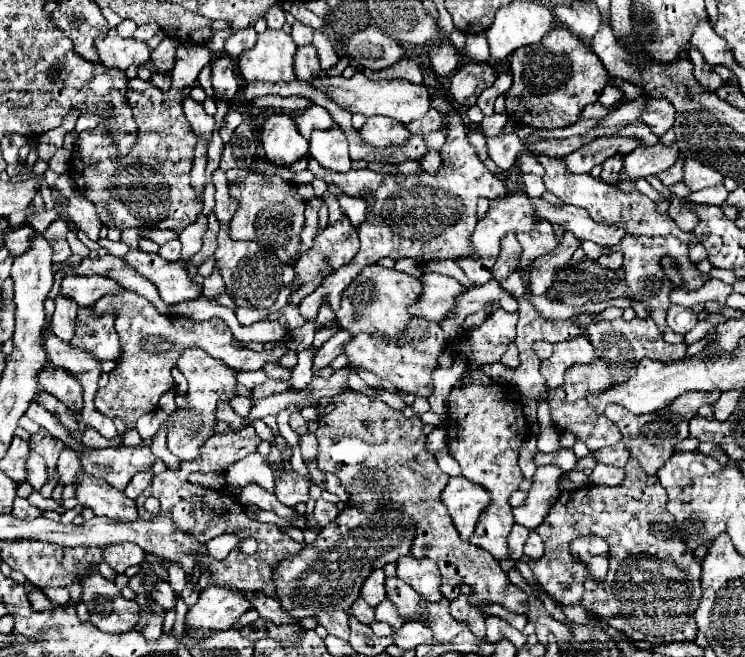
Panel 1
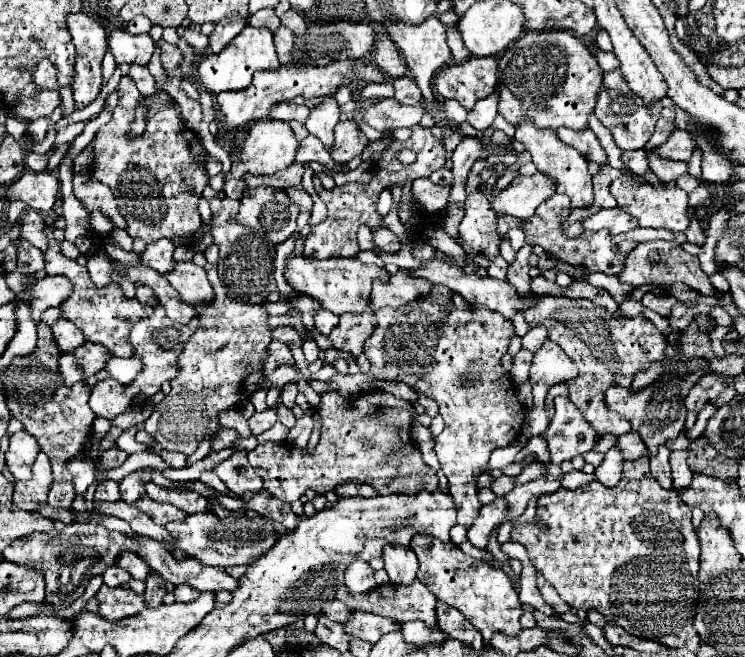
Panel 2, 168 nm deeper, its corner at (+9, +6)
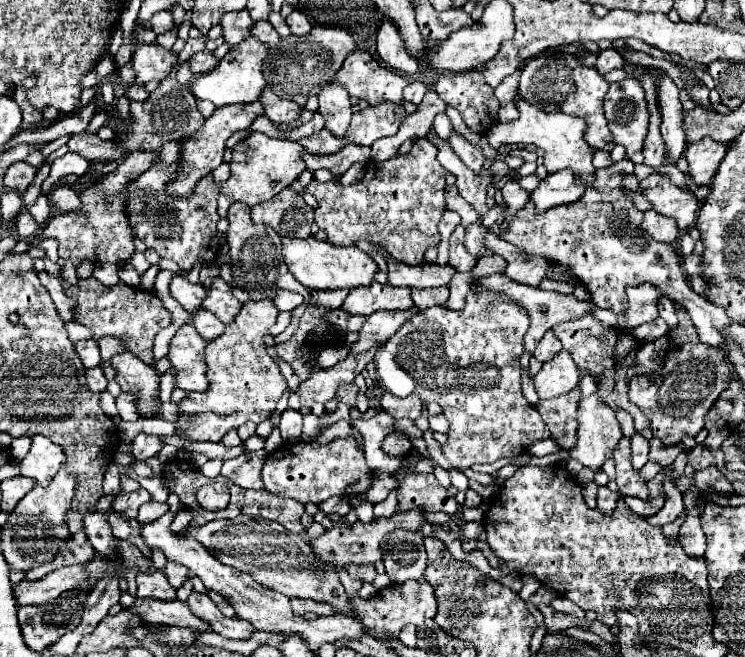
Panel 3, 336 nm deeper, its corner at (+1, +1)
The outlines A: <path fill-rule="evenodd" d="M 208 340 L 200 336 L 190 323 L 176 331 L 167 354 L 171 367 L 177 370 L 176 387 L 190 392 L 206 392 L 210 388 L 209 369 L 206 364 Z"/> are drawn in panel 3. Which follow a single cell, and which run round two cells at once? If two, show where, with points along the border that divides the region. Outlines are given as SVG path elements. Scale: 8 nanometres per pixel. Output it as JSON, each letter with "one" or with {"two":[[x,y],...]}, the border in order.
{"A":"one"}

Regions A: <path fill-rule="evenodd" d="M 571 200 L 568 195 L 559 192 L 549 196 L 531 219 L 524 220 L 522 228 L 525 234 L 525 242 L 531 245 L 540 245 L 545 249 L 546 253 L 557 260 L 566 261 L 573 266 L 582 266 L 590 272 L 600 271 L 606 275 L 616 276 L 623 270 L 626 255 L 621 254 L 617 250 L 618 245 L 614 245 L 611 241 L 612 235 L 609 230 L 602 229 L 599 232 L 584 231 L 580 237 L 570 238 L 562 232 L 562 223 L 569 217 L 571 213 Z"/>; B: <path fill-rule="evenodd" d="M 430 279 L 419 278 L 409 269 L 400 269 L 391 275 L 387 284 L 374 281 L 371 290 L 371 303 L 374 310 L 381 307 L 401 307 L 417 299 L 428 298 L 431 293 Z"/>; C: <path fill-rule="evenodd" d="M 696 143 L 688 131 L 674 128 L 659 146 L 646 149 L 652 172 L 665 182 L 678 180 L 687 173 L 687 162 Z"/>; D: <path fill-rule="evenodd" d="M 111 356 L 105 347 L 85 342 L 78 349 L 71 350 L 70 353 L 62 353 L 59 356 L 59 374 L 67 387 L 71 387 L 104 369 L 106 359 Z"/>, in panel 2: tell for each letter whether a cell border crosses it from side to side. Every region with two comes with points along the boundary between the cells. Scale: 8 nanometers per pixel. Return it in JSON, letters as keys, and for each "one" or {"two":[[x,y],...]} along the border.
{"A":"one","B":"one","C":{"two":[[651,151],[663,158],[686,162]]},"D":{"two":[[70,353],[81,369],[82,379]]}}

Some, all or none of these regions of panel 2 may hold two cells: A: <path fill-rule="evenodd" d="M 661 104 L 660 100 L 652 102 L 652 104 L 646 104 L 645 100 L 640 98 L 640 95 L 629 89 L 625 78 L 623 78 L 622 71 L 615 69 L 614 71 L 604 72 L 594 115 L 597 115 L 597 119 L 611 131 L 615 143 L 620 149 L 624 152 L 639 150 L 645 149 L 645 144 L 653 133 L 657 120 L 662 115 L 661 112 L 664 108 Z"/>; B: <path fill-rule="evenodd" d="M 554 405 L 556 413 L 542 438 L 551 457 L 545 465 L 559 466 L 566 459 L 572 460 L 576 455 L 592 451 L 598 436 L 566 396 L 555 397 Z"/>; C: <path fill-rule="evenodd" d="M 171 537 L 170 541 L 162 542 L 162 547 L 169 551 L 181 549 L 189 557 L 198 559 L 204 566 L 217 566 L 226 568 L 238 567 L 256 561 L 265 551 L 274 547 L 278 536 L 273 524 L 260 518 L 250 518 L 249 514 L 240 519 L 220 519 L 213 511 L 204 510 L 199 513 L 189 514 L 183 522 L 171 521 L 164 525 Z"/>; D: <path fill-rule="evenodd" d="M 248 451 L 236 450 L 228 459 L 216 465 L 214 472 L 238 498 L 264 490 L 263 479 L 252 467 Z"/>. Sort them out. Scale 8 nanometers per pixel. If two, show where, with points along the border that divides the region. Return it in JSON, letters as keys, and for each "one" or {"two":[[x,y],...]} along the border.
{"A":"one","B":"one","C":"one","D":"one"}

